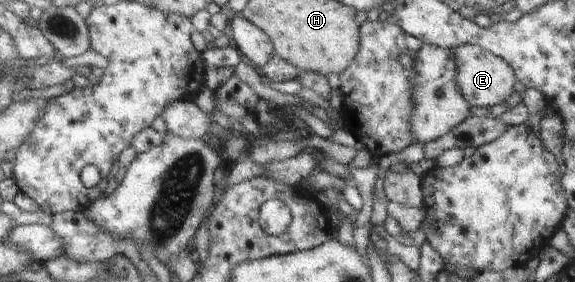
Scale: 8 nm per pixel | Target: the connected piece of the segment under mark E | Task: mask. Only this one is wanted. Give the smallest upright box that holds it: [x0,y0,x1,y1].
[450,44,516,108]

